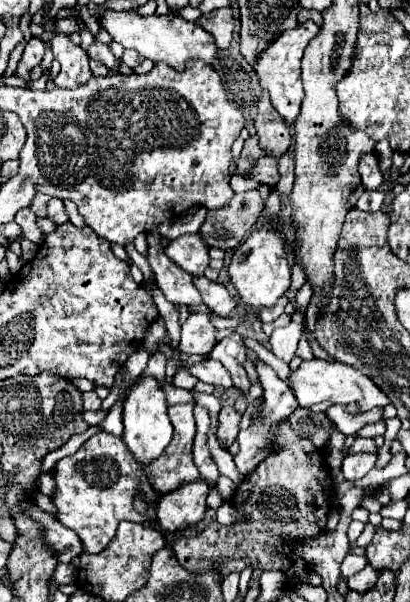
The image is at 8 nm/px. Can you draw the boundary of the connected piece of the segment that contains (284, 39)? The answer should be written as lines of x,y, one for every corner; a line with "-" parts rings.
307,20
307,24
299,24
293,30
285,30
257,60
255,74
259,78
261,88
269,90
271,104
273,108
287,120
287,124
293,124
299,110
301,110
301,100
303,100
303,86
301,86
301,58
315,34
319,32
319,26

